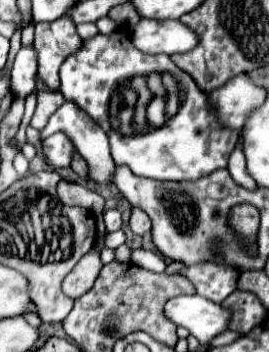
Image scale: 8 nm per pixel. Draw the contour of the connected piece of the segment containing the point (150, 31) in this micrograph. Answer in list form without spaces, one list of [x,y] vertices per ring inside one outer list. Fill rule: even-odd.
[[[140,19],[130,31],[132,43],[144,53],[186,53],[198,45],[198,35],[178,19]]]

